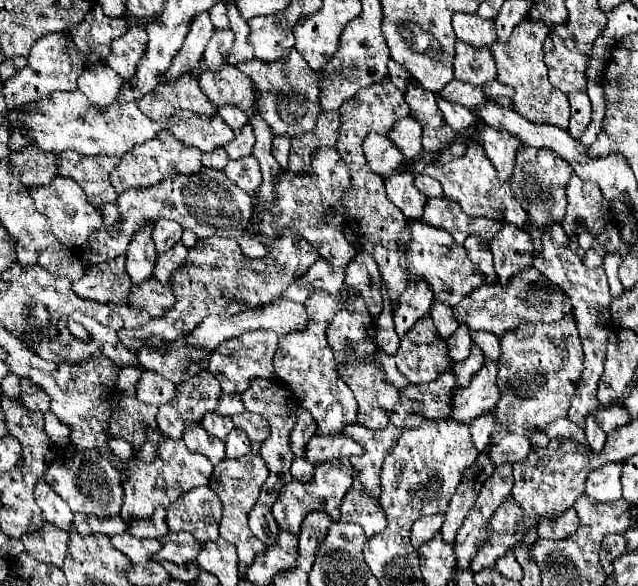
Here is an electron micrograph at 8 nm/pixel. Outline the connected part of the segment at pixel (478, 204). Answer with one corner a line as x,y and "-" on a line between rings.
470,140
468,152
458,158
458,160
450,160
444,164
432,164
426,160
416,160
412,164
412,172
414,174
428,174
432,178
436,178
442,188
444,188
444,196
456,200
462,206
462,212
468,216
484,216
484,218
492,218
498,222
510,222
516,224
520,228
526,226
526,212
522,210
520,202
516,200
516,196
510,190
510,182
500,182
496,178
496,172
490,164
490,160
486,158
484,150
480,150
480,146
476,144
476,140

